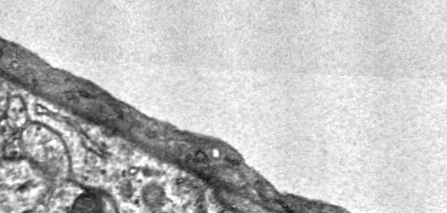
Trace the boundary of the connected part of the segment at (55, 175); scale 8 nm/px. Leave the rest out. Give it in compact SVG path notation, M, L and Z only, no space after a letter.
M28 122L17 135L24 157L41 167L53 185L70 180L70 158L62 138L43 124Z

